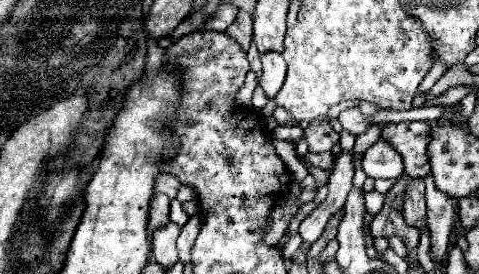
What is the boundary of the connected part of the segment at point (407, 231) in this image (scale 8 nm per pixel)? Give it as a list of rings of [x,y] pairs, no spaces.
[[[401,176],[395,186],[385,194],[383,210],[373,218],[371,222],[371,238],[402,237],[406,246],[415,248],[419,244],[419,230],[413,226],[407,226],[403,220],[403,202],[405,202],[405,190],[413,178]]]

